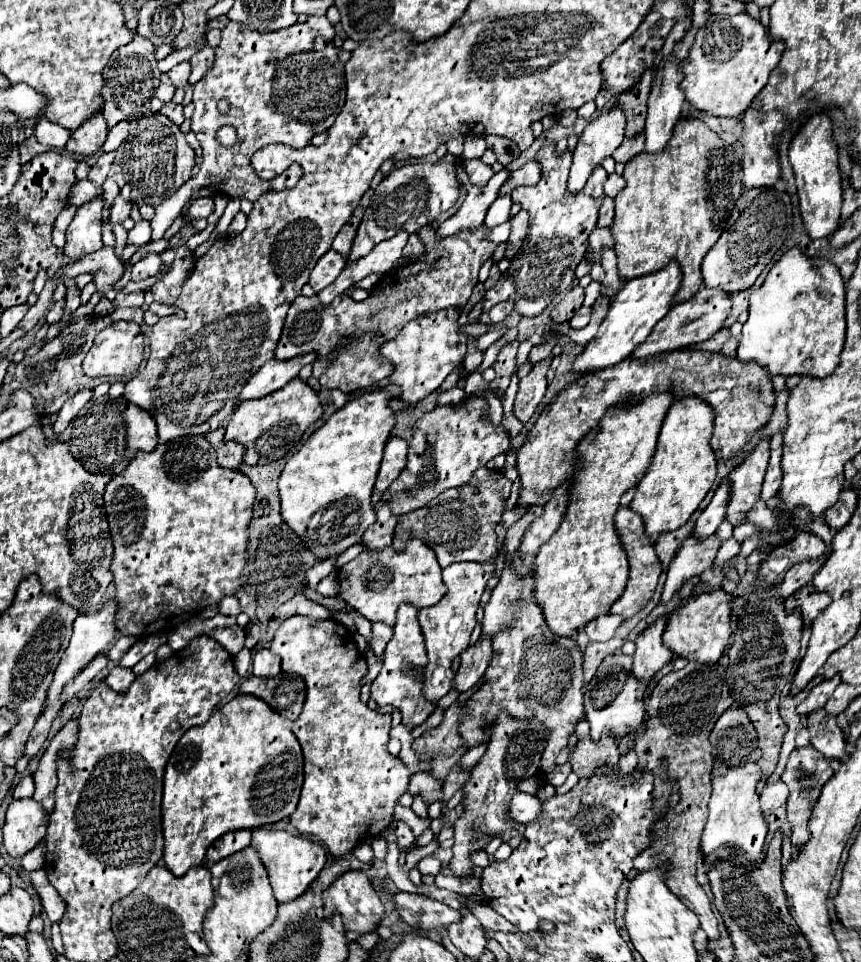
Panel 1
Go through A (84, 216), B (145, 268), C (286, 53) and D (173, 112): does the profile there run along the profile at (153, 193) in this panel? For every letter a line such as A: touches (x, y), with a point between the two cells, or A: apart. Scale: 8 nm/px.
A: apart
B: apart
C: touches (174, 191)
D: touches (169, 118)

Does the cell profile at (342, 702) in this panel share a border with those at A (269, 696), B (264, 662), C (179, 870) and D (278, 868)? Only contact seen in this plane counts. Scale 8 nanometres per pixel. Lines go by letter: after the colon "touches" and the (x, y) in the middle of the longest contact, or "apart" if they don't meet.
A: touches (304, 686)
B: touches (276, 654)
C: touches (303, 766)
D: touches (325, 848)

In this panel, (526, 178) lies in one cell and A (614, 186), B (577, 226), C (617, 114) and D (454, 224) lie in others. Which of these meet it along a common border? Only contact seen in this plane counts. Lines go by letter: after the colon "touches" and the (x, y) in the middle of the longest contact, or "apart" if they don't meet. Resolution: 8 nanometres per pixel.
A: apart
B: touches (533, 184)
C: apart
D: touches (502, 184)

